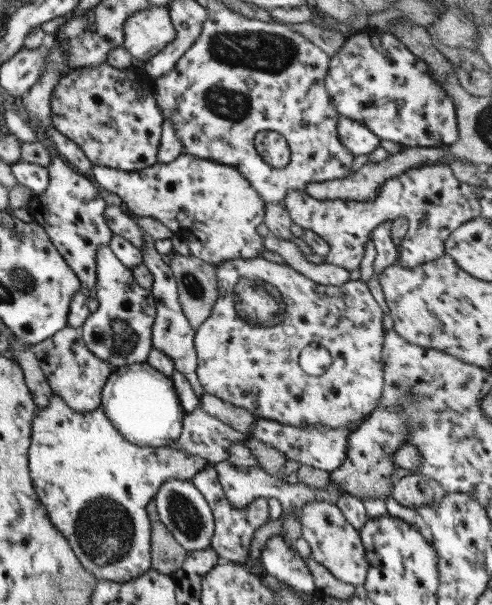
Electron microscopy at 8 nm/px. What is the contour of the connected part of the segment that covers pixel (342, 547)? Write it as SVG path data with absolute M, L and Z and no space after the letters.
M325 500L307 502L297 517L302 525L302 537L309 543L313 559L344 583L353 586L364 584L369 569L365 547L359 530L345 519L336 503L327 503Z

